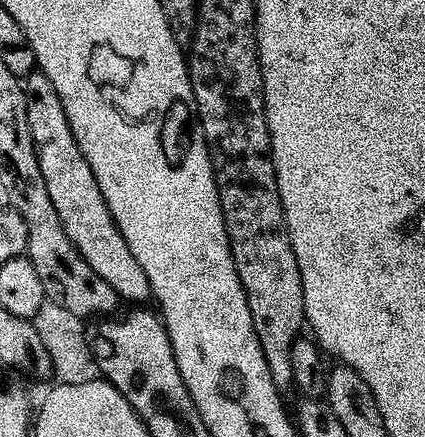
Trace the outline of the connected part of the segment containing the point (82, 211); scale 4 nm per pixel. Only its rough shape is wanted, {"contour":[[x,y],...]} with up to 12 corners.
{"contour":[[62,99],[28,124],[48,196],[82,259],[123,303],[144,268],[110,215]]}

